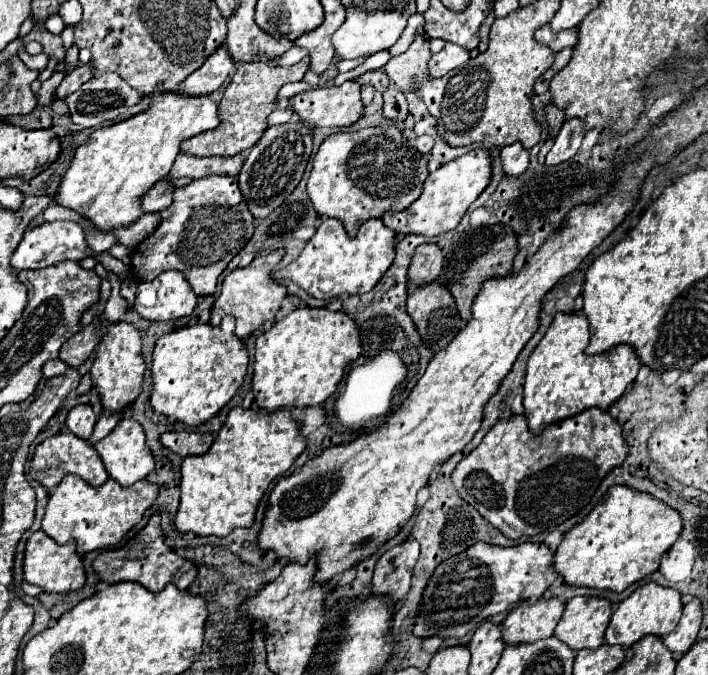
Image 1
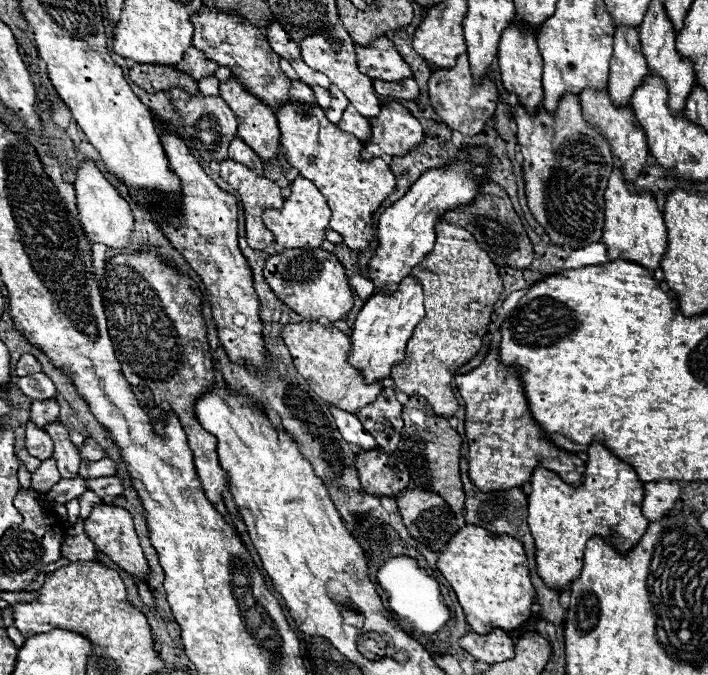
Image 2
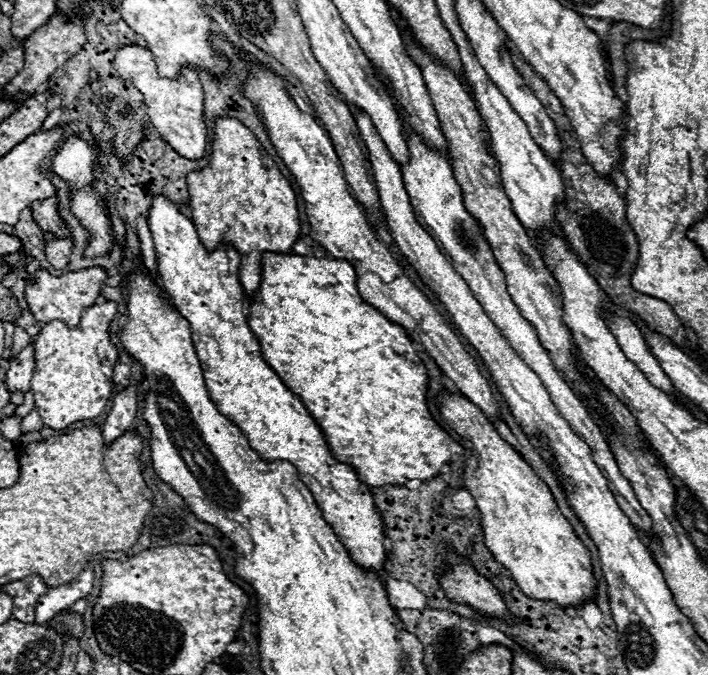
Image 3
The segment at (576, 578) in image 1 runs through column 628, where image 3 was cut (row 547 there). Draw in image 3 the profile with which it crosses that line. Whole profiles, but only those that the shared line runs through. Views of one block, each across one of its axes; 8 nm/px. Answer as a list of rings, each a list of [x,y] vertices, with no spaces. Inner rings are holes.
[[[442,392],[438,396],[438,412],[440,418],[462,438],[474,442],[474,452],[472,456],[462,464],[462,478],[464,478],[464,488],[474,496],[476,508],[480,510],[482,518],[482,530],[484,530],[484,542],[492,556],[502,564],[512,570],[512,578],[516,584],[522,588],[524,594],[530,598],[540,598],[540,600],[552,600],[558,602],[560,606],[580,606],[586,600],[594,598],[594,588],[596,580],[592,576],[592,564],[590,564],[590,554],[586,546],[578,540],[574,534],[570,522],[562,516],[558,510],[548,486],[536,476],[536,472],[524,462],[524,458],[506,442],[500,438],[500,434],[494,430],[494,426],[488,422],[486,414],[474,406],[468,398],[462,398],[452,392]]]

